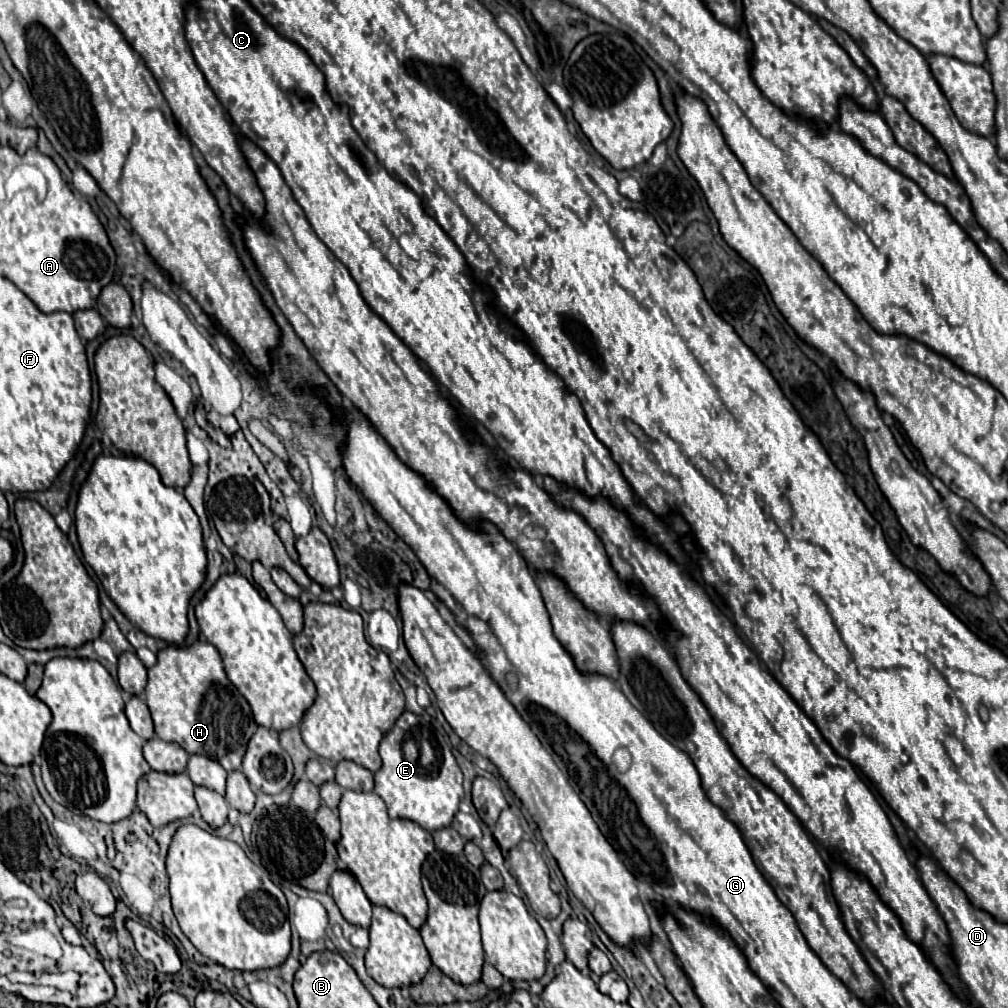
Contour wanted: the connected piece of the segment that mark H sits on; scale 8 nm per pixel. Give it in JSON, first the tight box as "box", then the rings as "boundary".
{"box":[145,640,257,772],"boundary":[[[197,640],[185,648],[171,644],[157,652],[157,662],[155,666],[147,668],[147,672],[149,678],[145,686],[145,700],[155,724],[155,734],[165,742],[177,742],[189,754],[203,754],[211,760],[217,760],[227,772],[239,770],[247,742],[257,730],[257,722],[253,718],[249,702],[229,682],[217,648],[205,640]]]}

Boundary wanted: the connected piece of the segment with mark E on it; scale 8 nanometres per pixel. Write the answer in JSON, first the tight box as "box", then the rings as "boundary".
{"box":[373,710,463,832],"boundary":[[[405,710],[397,718],[393,728],[383,736],[383,740],[379,744],[379,754],[381,754],[383,766],[373,774],[375,792],[385,802],[389,816],[391,818],[409,818],[429,832],[449,826],[455,812],[459,810],[459,802],[463,798],[463,774],[461,774],[461,768],[459,768],[455,756],[451,754],[451,748],[435,736],[433,726],[423,716]]]}

